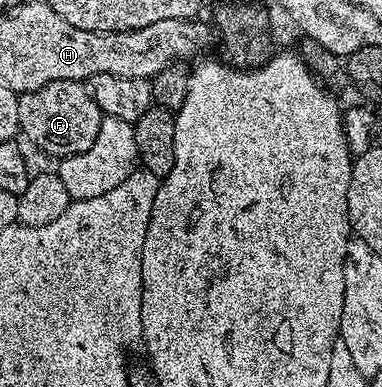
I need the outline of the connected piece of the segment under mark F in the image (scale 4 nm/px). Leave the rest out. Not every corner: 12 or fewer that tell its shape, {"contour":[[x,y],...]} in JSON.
{"contour":[[83,81],[19,94],[20,133],[53,159],[94,147],[105,116]]}

